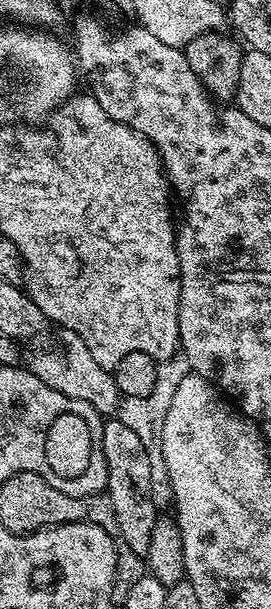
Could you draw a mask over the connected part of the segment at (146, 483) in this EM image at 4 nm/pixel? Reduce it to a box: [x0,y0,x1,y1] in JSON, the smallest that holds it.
[99,420,159,556]

